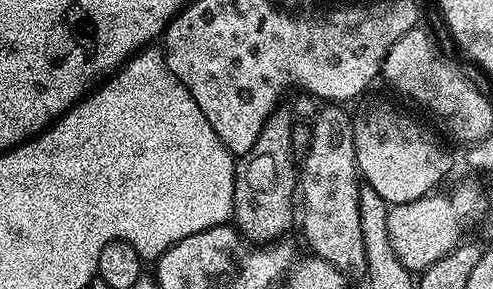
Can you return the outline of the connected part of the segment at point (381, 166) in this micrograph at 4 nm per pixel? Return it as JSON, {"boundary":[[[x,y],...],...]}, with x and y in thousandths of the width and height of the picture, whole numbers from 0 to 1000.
{"boundary":[[[748,388],[716,429],[718,519],[730,619],[783,685],[866,678],[911,595],[911,540],[852,429],[813,388]]]}

